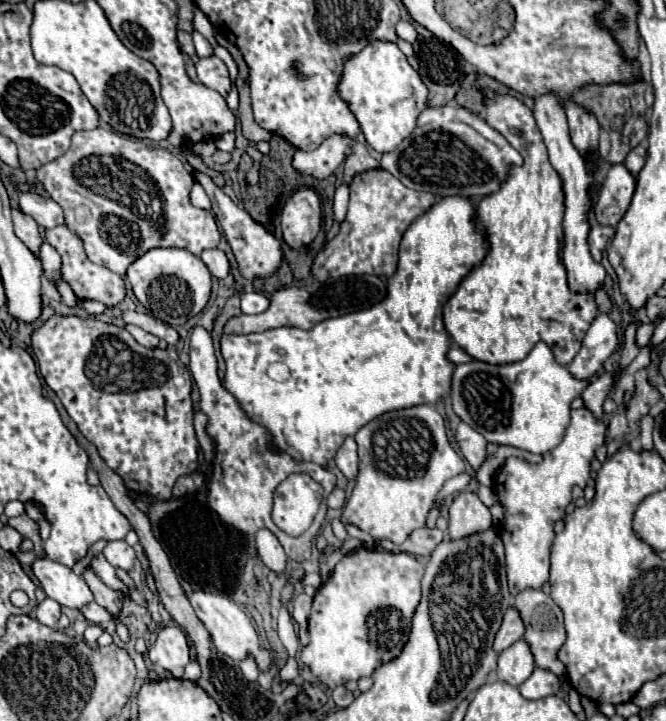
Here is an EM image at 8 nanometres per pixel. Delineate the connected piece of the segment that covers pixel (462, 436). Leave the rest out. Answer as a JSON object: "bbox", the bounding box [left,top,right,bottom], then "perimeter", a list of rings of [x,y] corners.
{"bbox":[455,422,487,472],"perimeter":[[[459,422],[457,430],[455,430],[455,440],[457,440],[457,446],[459,446],[461,454],[465,456],[465,460],[477,472],[481,468],[481,464],[485,462],[487,440],[479,432],[475,432],[471,426],[467,426],[465,422]]]}

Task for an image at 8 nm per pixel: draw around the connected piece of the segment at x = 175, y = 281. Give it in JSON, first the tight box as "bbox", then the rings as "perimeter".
{"bbox":[127,248,211,326],"perimeter":[[[153,248],[127,268],[127,280],[137,300],[169,326],[181,326],[199,314],[211,294],[211,274],[201,258],[183,248]]]}

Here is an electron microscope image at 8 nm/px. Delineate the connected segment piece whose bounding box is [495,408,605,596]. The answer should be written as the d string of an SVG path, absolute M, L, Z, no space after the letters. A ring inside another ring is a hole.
M587 408L571 410L571 422L565 430L563 440L547 454L543 454L541 464L529 464L521 458L507 458L495 476L495 492L499 504L505 510L505 524L501 526L501 540L505 544L505 564L507 564L507 582L511 596L517 596L527 588L541 588L549 580L549 552L555 538L553 524L565 516L565 508L571 504L573 486L585 488L591 476L591 462L595 460L593 452L605 440L605 424L597 420Z

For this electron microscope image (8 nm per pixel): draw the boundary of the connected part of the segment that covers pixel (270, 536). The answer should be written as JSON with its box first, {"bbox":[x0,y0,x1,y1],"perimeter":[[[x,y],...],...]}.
{"bbox":[255,528,285,572],"perimeter":[[[261,528],[255,536],[255,544],[257,544],[257,552],[261,556],[261,560],[275,572],[283,572],[285,570],[285,552],[283,546],[279,544],[277,536],[271,530]]]}

